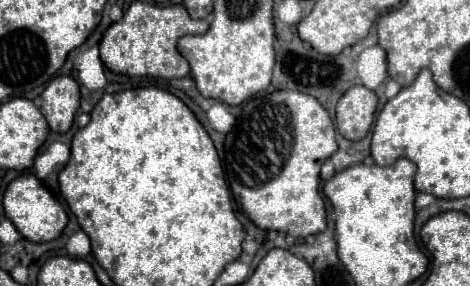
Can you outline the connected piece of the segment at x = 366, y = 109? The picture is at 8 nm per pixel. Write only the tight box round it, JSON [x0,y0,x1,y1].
[336,85,378,141]

